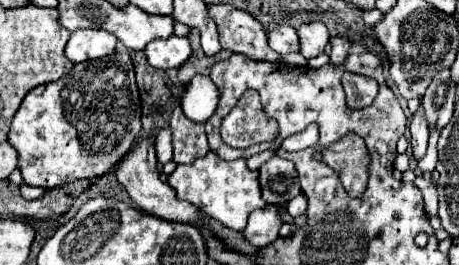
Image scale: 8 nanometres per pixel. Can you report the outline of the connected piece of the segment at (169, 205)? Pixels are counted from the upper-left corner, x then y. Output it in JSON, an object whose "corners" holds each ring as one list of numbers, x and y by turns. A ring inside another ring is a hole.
{"corners":[[143,139,139,143,135,143,135,147,127,153,127,157,113,169,117,181,121,185,125,185,129,197,135,201,135,205,155,217,167,219,167,221,181,221,181,223,197,223,201,213,197,211,197,207,193,207,187,201,179,201,175,197,175,191,169,183,163,183,159,179,159,171,157,171,157,159,155,159,155,141,153,139]]}

